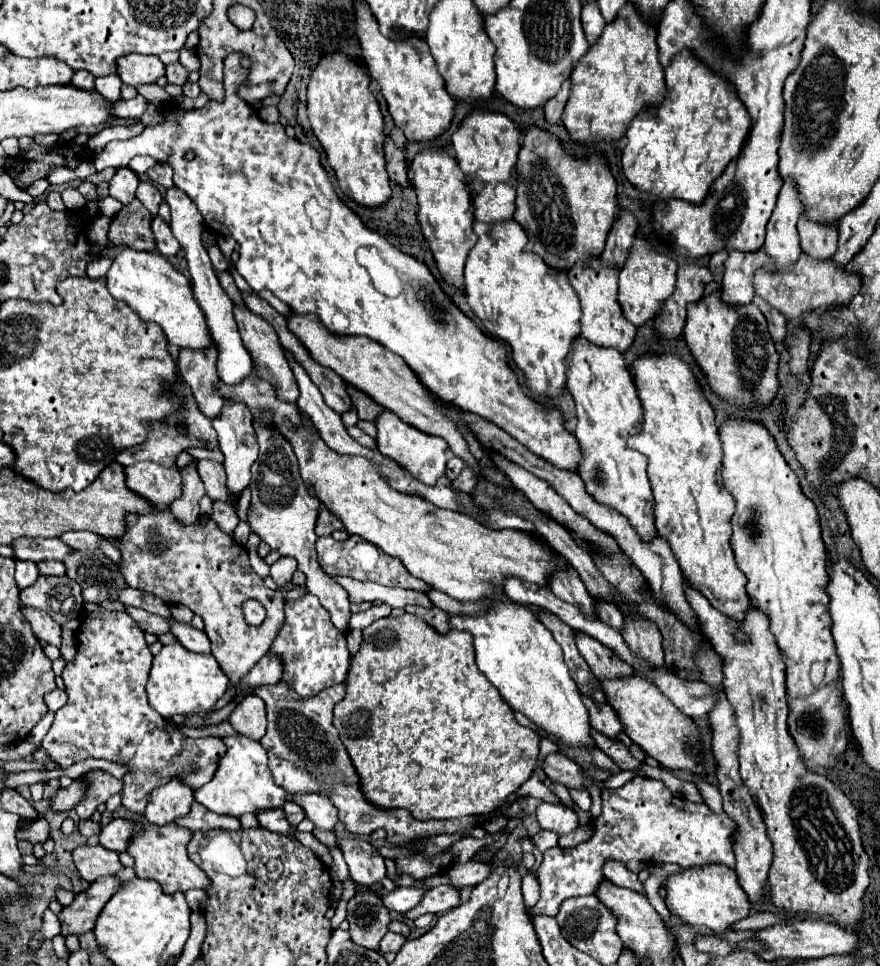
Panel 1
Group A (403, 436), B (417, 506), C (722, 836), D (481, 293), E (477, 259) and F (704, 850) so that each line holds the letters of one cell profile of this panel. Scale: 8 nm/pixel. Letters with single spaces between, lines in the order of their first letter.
A
B
C F
D E

